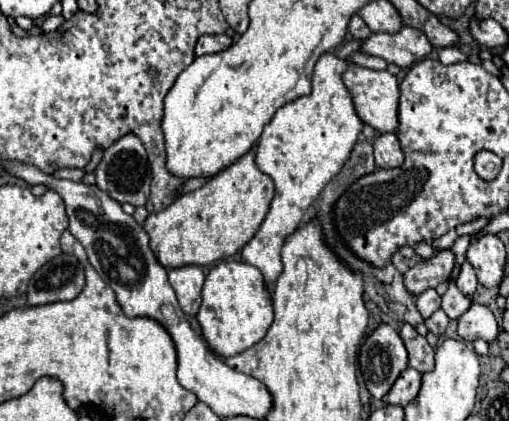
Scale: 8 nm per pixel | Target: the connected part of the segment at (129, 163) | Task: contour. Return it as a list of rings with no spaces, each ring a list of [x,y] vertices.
[[[126,134],[118,142],[114,142],[110,148],[104,150],[104,156],[96,168],[96,186],[104,190],[112,200],[116,202],[128,202],[132,206],[144,206],[150,192],[150,166],[146,160],[146,150],[142,142],[134,134]]]

